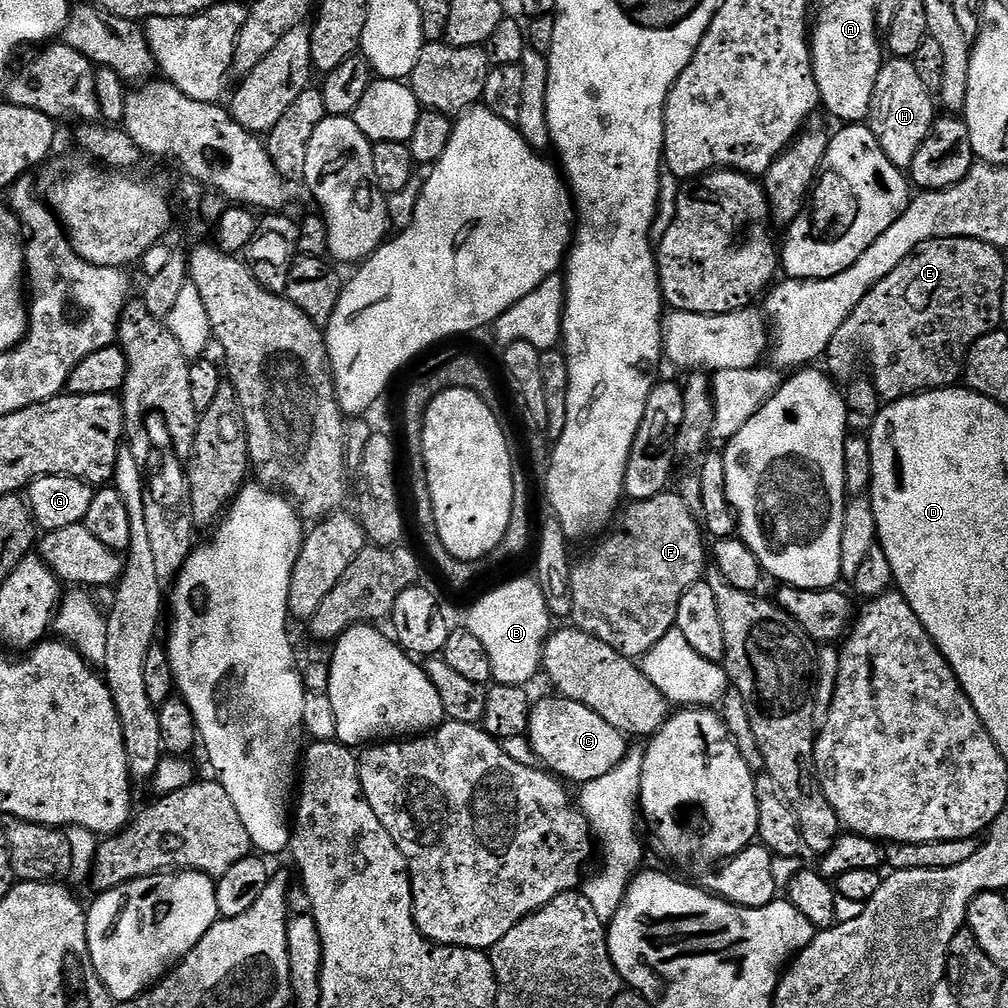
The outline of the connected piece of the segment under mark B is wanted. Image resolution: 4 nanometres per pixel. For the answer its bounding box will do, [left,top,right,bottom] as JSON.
[466,579,554,685]

